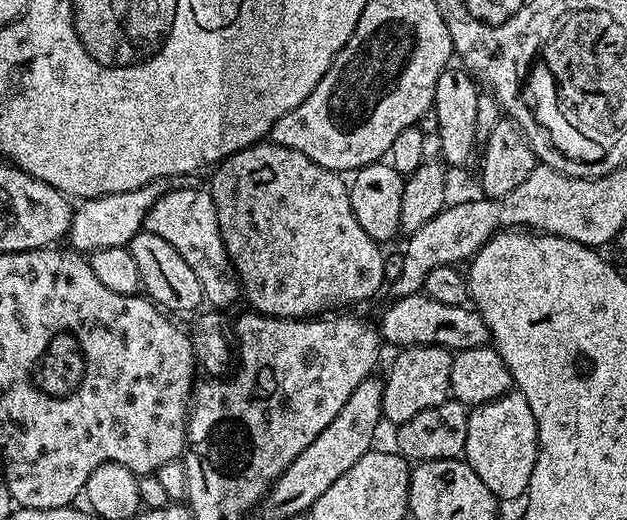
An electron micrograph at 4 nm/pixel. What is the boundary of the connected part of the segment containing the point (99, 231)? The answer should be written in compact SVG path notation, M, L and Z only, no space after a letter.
M161 177L144 187L136 187L136 191L120 191L83 200L74 210L68 234L69 248L75 251L93 251L128 243L143 228L146 212L154 205L156 199L168 193L170 189L183 188L183 185L182 177Z

